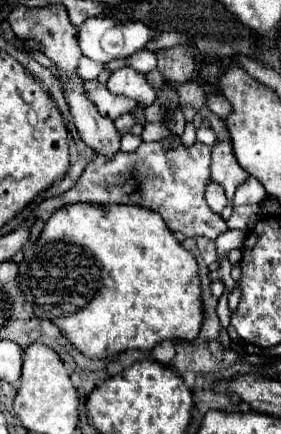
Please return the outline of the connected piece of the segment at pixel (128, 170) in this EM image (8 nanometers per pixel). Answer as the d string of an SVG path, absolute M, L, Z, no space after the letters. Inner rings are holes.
M168 136L170 140L170 148L164 146L164 142L142 142L138 146L138 150L134 152L118 152L112 160L102 158L102 154L94 154L92 162L86 166L86 170L82 172L80 180L74 184L74 188L70 188L66 194L52 197L44 200L34 211L34 215L46 222L58 208L64 204L75 204L78 202L90 202L90 204L138 204L142 208L150 208L154 212L158 212L166 226L170 228L170 232L174 234L182 234L182 236L206 236L210 240L216 240L218 234L226 232L226 222L222 220L222 216L214 214L208 204L206 204L206 186L210 184L210 146L196 142L194 146L184 146L182 140L178 136Z

